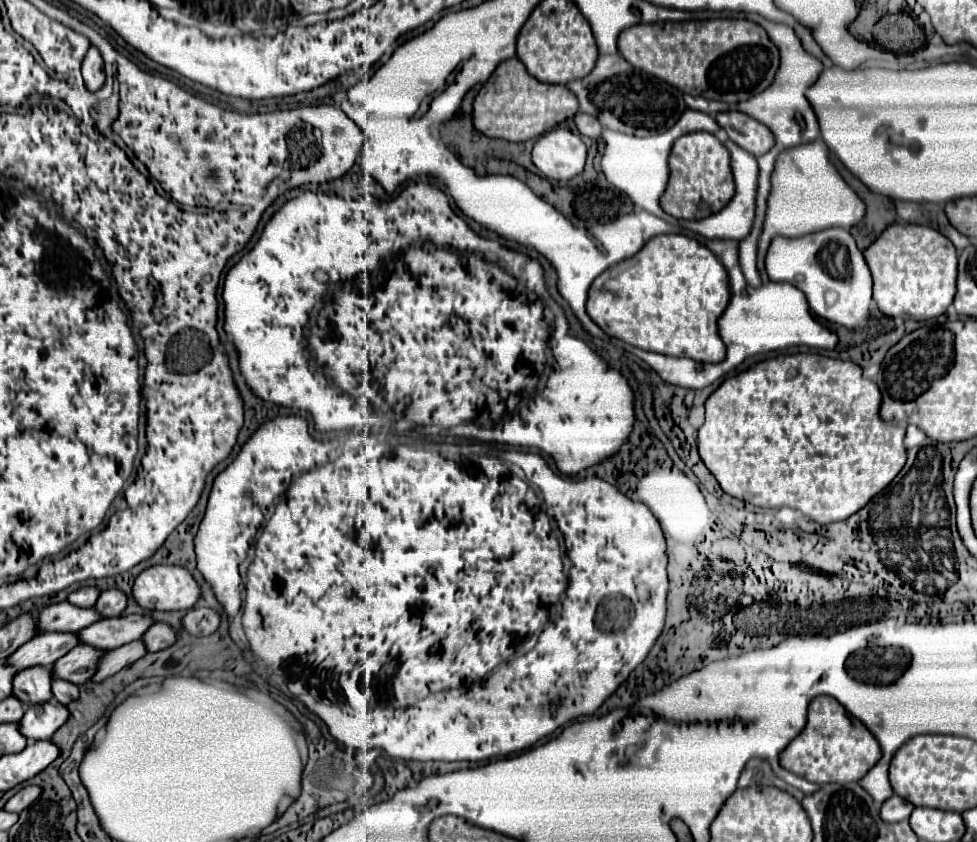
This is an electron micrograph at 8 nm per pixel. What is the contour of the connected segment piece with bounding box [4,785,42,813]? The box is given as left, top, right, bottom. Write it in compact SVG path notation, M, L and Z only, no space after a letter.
M26 785L22 787L14 797L8 799L6 803L6 811L14 811L14 813L20 813L22 809L26 809L30 803L34 803L34 799L38 799L38 795L42 793L42 787L38 785Z

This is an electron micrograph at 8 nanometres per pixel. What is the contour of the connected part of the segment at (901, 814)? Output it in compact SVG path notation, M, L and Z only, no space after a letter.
M892 795L890 799L884 801L884 805L880 809L880 815L882 815L882 819L886 823L898 823L902 819L908 819L912 809L914 809L914 805L910 801L906 801L906 799L898 797L898 795Z

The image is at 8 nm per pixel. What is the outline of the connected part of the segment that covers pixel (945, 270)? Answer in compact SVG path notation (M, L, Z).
M910 223L890 225L864 251L864 259L874 277L874 301L888 317L926 321L942 315L954 301L958 253L952 243L932 227Z

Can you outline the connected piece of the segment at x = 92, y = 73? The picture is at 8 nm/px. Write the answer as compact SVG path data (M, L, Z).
M90 45L84 61L82 61L82 77L90 91L98 91L104 85L104 59L98 47Z

